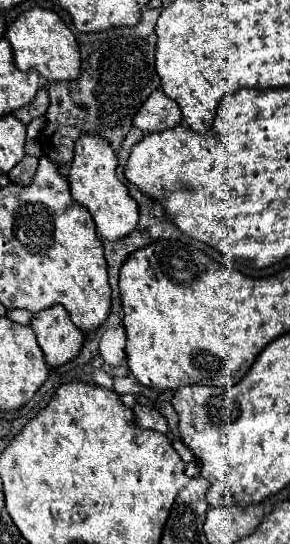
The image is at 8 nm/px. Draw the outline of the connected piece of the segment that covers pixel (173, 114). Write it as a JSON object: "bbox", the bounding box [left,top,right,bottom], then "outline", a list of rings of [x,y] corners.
{"bbox":[134,91,182,133],"outline":[[[154,91],[134,117],[134,127],[152,133],[176,127],[182,121],[182,111],[174,99],[168,99],[162,91]]]}

